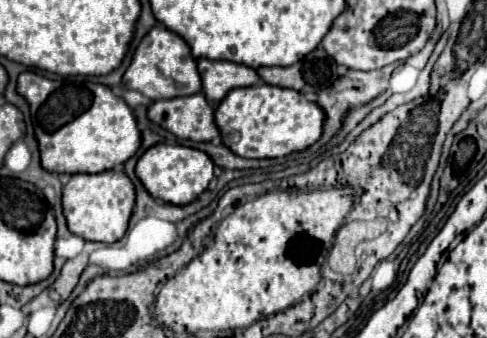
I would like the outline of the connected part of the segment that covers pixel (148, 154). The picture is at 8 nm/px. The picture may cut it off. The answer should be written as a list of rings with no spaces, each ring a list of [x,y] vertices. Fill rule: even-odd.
[[[154,144],[140,156],[136,164],[136,174],[154,198],[160,198],[170,204],[186,206],[194,202],[214,180],[214,164],[212,160],[208,160],[206,152],[200,152],[196,148]]]

